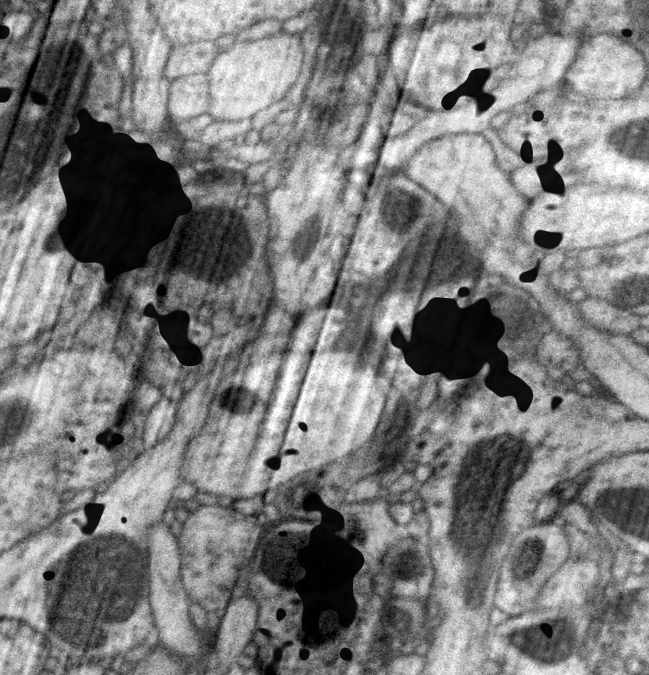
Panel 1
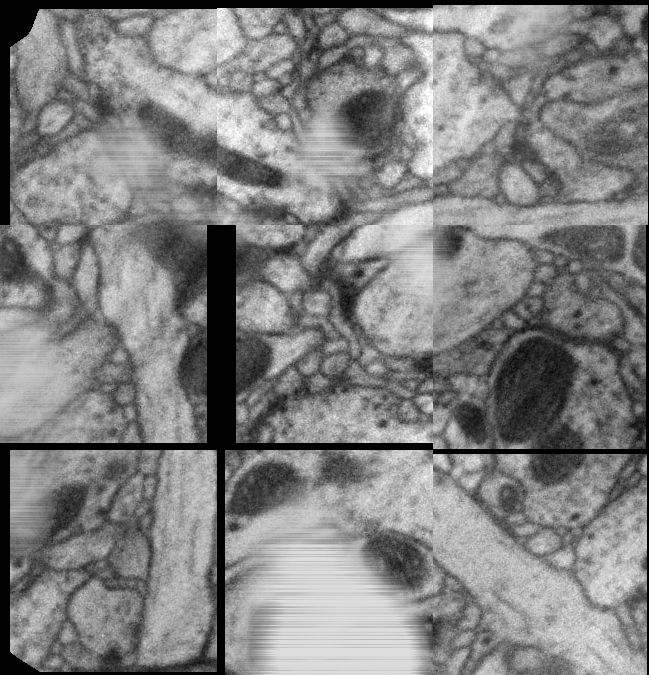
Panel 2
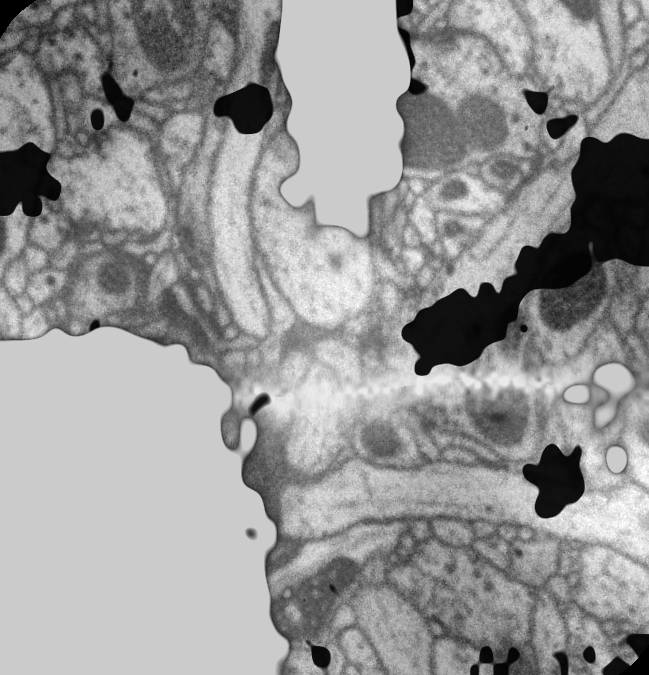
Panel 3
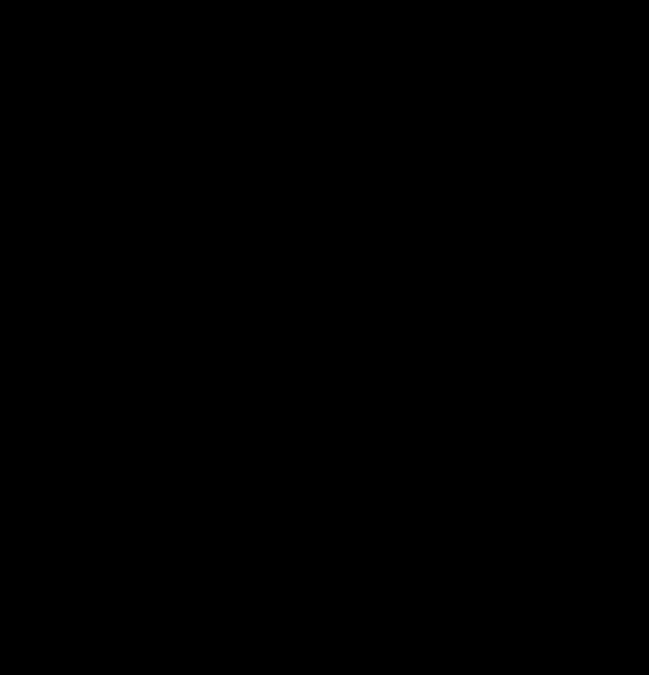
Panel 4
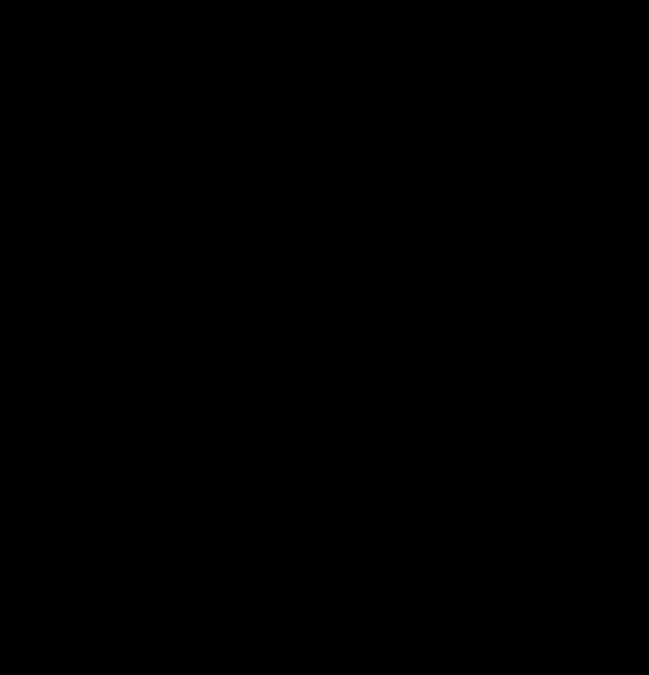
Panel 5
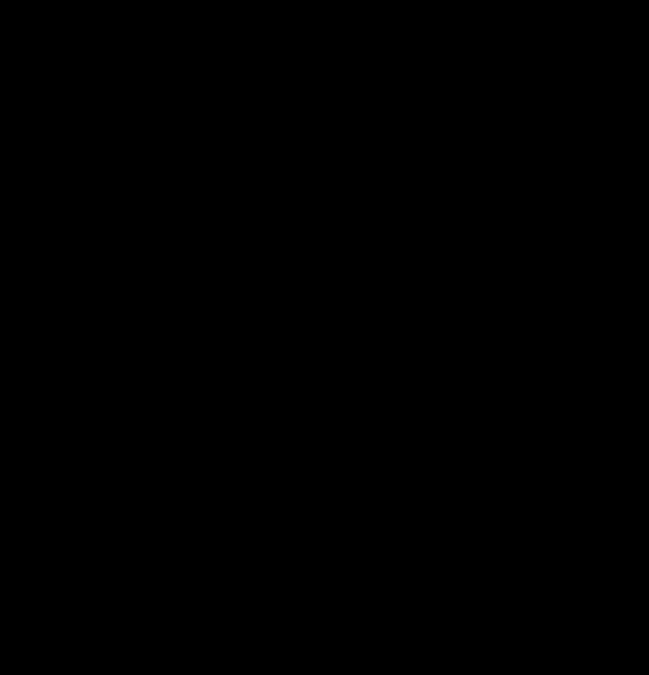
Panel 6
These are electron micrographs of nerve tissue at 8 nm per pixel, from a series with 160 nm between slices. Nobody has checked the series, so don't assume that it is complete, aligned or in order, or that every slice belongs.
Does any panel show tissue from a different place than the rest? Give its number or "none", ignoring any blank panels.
none

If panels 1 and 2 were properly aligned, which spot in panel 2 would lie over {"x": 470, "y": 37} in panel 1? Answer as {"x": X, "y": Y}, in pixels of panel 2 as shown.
{"x": 44, "y": 171}

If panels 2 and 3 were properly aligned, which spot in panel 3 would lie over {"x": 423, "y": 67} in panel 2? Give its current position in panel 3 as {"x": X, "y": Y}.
{"x": 68, "y": 200}

